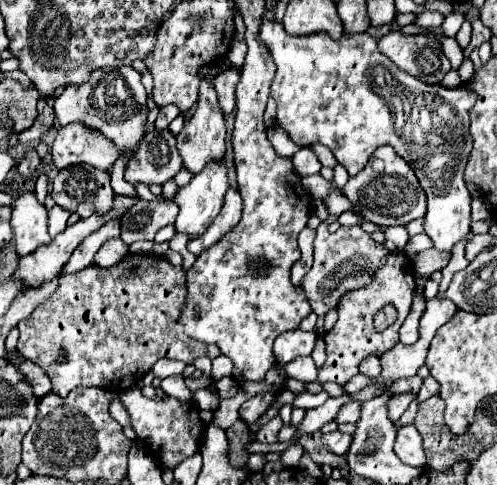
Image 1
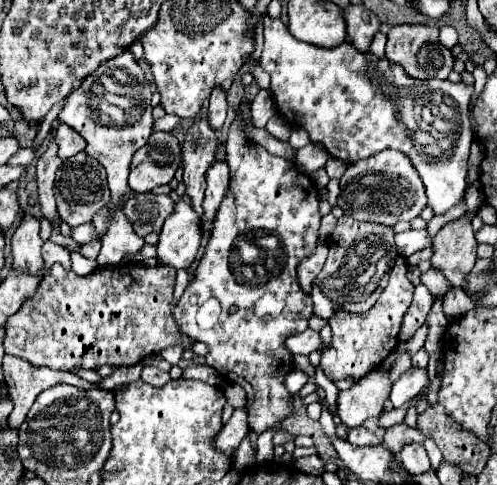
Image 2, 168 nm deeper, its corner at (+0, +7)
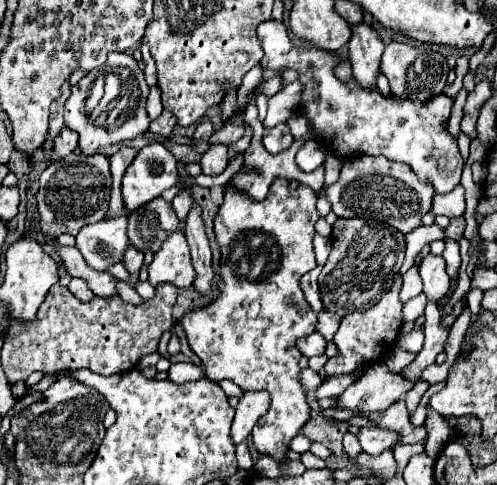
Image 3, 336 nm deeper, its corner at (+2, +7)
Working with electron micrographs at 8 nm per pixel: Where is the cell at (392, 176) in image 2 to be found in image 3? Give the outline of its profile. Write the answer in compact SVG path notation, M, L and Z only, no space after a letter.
M370 155L348 159L340 171L340 179L324 191L326 199L332 203L332 211L338 217L378 219L402 233L410 233L422 225L422 217L430 211L434 197L434 187L426 181L420 181L406 163Z

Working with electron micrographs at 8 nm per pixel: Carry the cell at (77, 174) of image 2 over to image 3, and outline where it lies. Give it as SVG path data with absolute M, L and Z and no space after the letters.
M66 155L60 161L50 163L40 175L38 189L38 213L40 231L46 239L54 239L62 233L78 235L78 231L88 223L98 223L108 215L112 193L110 163L104 155Z

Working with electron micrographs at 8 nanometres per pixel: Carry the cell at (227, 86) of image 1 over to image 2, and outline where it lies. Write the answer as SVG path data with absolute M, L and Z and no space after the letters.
M212 89L210 105L208 105L208 119L210 119L212 129L220 129L226 121L226 111L228 111L226 95L228 95L228 91L224 91L224 89Z

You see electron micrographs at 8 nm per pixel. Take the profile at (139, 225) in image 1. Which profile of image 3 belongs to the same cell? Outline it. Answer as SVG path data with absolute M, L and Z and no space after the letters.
M162 197L128 215L128 237L140 253L156 253L174 231L178 231L178 217Z

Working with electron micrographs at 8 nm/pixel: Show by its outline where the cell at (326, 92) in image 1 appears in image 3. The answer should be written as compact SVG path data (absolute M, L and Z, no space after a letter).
M266 21L258 27L258 37L262 39L264 57L260 65L266 71L282 73L286 69L296 69L304 85L300 111L310 119L316 133L322 133L322 147L340 157L352 155L384 155L392 161L402 161L410 165L420 179L430 181L436 193L448 193L460 183L462 157L458 143L444 129L444 121L450 117L452 99L438 95L426 105L412 101L396 101L394 97L382 97L378 89L366 91L358 83L340 83L334 77L334 67L338 57L320 51L294 47L288 39L288 31L282 21Z

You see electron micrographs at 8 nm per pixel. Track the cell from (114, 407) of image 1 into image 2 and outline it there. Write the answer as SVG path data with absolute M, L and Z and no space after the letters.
M12 355L4 357L4 379L10 391L10 399L14 403L14 409L8 417L10 427L22 425L26 413L34 403L34 397L38 397L38 393L46 391L48 387L54 387L58 383L72 383L82 389L98 387L96 383L80 379L76 373L52 371L48 367L34 367L34 365L28 365L28 361Z

